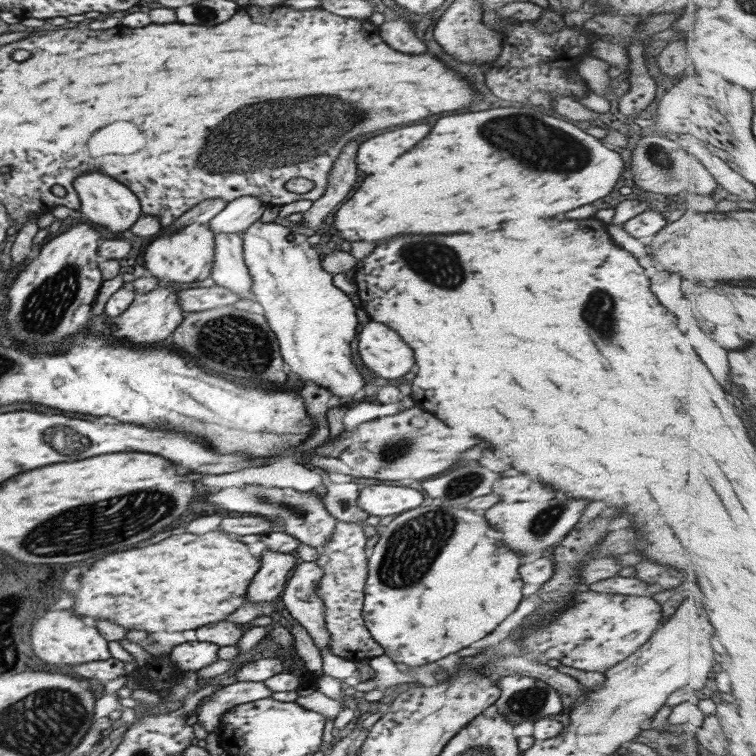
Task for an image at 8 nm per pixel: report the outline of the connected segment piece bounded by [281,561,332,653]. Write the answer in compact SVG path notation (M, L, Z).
M304 561L294 568L282 593L288 612L313 638L320 652L331 652L330 633L326 628L324 601L316 594L316 586L324 577L322 567L316 562Z

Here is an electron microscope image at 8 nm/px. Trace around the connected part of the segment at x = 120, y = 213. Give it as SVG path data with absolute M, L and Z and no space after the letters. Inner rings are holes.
M85 172L73 180L73 187L79 196L80 208L78 210L83 218L88 222L102 225L110 232L119 233L128 230L140 218L140 215L144 214L135 193L119 180L110 178L108 174Z

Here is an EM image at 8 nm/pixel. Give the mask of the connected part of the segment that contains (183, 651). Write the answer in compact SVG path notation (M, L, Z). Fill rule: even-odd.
M186 641L176 646L169 656L184 671L197 671L218 660L220 646L213 642Z

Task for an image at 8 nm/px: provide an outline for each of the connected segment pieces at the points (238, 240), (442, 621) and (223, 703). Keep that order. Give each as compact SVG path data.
M239 233L214 235L215 253L211 278L218 285L233 290L242 300L254 299L252 277L243 257L243 238Z
M418 506L418 508L410 510L410 512L400 514L386 528L380 530L380 540L372 548L372 556L368 558L368 578L363 590L365 599L362 614L366 628L370 631L372 638L382 647L385 656L388 656L395 663L402 662L402 664L410 667L422 667L429 663L432 664L436 660L448 656L448 654L454 654L454 652L458 652L458 650L462 650L466 646L469 647L476 640L482 640L484 636L488 636L500 622L506 620L506 617L510 616L518 608L518 604L522 600L522 593L520 591L525 584L521 580L519 568L527 559L514 554L510 548L506 548L506 544L502 540L496 540L492 544L490 542L491 536L488 536L488 534L491 535L492 533L493 529L482 514L476 514L472 510L458 508L458 506L456 508L440 506L438 508L438 516L436 516L436 512L432 516L432 510L426 512L426 506Z
M236 681L224 685L214 695L207 696L203 703L197 704L188 716L198 714L198 723L202 723L209 733L218 728L218 718L233 706L254 702L264 697L270 697L273 692L264 684L264 681Z

